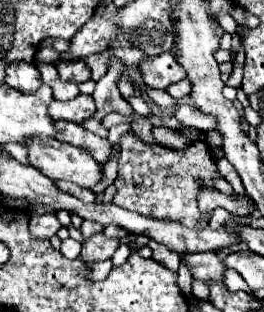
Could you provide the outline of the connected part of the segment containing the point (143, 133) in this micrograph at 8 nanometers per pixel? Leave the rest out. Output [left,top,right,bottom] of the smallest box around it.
[130,117,156,145]

